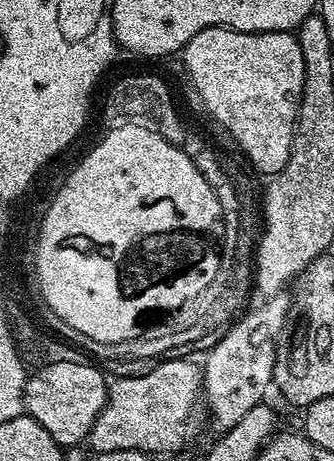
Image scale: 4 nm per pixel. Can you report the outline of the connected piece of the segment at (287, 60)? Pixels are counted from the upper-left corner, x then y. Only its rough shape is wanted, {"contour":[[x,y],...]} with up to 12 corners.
{"contour":[[210,27],[181,66],[248,146],[285,169],[305,85],[292,32]]}

